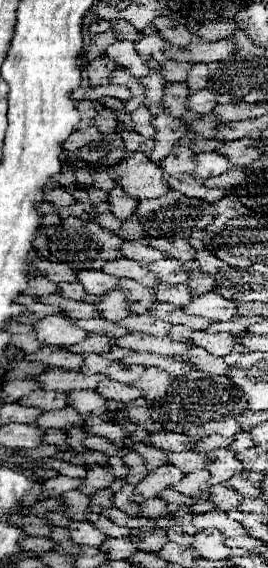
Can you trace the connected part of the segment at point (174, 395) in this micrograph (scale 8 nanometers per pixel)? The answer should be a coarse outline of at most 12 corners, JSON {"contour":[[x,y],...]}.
{"contour":[[190,371],[166,399],[136,399],[150,433],[232,437],[248,411],[226,375]]}

